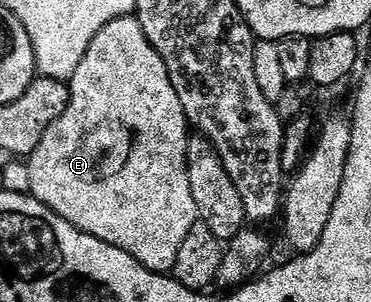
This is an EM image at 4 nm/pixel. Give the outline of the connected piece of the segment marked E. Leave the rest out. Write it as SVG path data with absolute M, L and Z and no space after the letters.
M137 17L117 18L104 28L100 28L84 60L80 60L80 68L76 68L76 72L68 79L68 85L70 103L64 116L60 116L60 120L56 120L56 124L52 124L48 132L44 132L40 140L40 148L36 148L36 152L32 152L28 159L28 171L31 176L29 193L43 202L49 210L56 212L64 220L68 220L68 224L80 228L80 232L88 232L88 236L96 236L96 240L107 242L116 248L124 248L128 256L140 260L140 264L144 264L144 268L152 272L170 274L176 264L176 256L180 256L180 244L184 244L188 232L192 232L192 228L200 222L196 200L192 200L192 188L188 184L188 164L186 163L192 130L187 123L184 108L180 104L180 96L176 96L176 88L172 88L168 68L160 52L156 52L148 36L144 36L144 28L138 23Z

